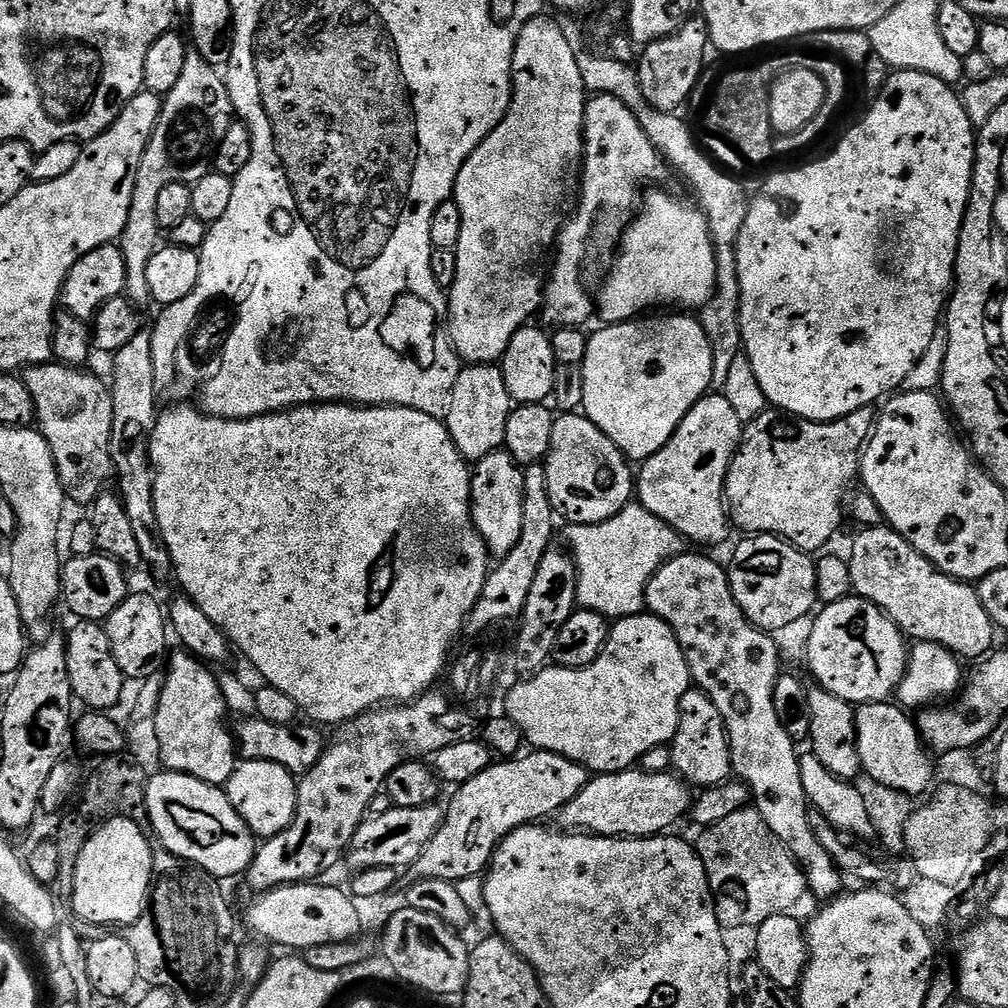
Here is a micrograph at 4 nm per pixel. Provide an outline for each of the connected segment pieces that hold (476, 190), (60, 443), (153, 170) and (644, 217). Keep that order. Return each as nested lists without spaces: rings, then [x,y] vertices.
[[[541,14],[535,16],[530,22],[526,22],[526,26],[522,26],[522,34],[518,34],[516,39],[516,45],[514,46],[514,58],[512,59],[512,105],[508,107],[508,113],[502,118],[502,122],[492,131],[485,140],[477,146],[474,150],[474,154],[470,154],[470,158],[466,158],[466,162],[462,166],[462,170],[458,174],[456,179],[456,187],[454,189],[454,199],[458,206],[458,214],[462,214],[462,234],[458,234],[458,242],[454,249],[454,255],[456,255],[456,277],[452,280],[452,289],[448,292],[448,316],[446,312],[446,327],[448,330],[449,337],[452,341],[452,347],[456,349],[457,356],[460,357],[461,361],[467,362],[468,364],[496,364],[497,362],[503,361],[504,351],[510,346],[510,338],[514,338],[514,334],[518,329],[525,327],[529,323],[528,320],[532,315],[541,311],[544,303],[544,289],[546,287],[546,276],[540,271],[543,270],[544,264],[544,251],[551,249],[555,245],[556,241],[560,238],[560,229],[564,227],[566,223],[566,213],[569,211],[568,203],[577,199],[580,190],[580,181],[582,179],[582,165],[584,163],[584,106],[586,103],[586,89],[582,80],[582,73],[578,70],[578,63],[575,62],[574,53],[571,50],[570,42],[566,40],[566,34],[559,29],[555,19],[548,18],[547,15]]]
[[[49,362],[36,364],[33,368],[25,368],[22,372],[26,390],[30,390],[30,396],[34,398],[35,423],[54,454],[54,462],[58,466],[65,497],[79,506],[92,505],[100,497],[100,493],[109,487],[114,476],[112,467],[112,431],[114,430],[112,390],[105,381],[103,384],[94,373],[88,371],[84,368],[71,368],[68,364]]]
[[[190,50],[186,56],[186,67],[182,69],[182,78],[174,85],[174,90],[170,90],[167,96],[163,97],[160,106],[160,117],[158,126],[150,138],[148,148],[142,154],[142,162],[138,170],[138,178],[134,182],[134,198],[130,202],[130,214],[126,218],[124,233],[120,236],[118,246],[122,250],[122,258],[126,258],[126,286],[124,291],[129,300],[137,306],[144,306],[152,300],[150,294],[150,281],[146,275],[146,269],[150,267],[150,258],[161,247],[162,230],[158,226],[158,194],[166,190],[166,186],[175,184],[198,183],[207,172],[213,171],[216,163],[216,148],[226,138],[226,130],[234,122],[232,110],[232,99],[228,93],[228,86],[225,77],[217,69],[202,58],[195,50]]]
[[[652,190],[643,197],[634,219],[623,229],[618,241],[620,253],[600,288],[600,296],[598,292],[595,297],[598,316],[604,319],[605,325],[625,324],[627,320],[643,317],[647,308],[701,310],[716,292],[715,248],[703,209],[692,200],[679,200],[668,192],[660,191],[664,190]]]

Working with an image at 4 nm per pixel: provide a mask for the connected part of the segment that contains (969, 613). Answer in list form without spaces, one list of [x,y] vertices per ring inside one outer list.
[[[861,527],[858,532],[852,553],[846,556],[855,595],[881,608],[909,641],[940,644],[957,658],[984,658],[993,651],[998,629],[971,583],[936,571],[936,567],[893,528]]]

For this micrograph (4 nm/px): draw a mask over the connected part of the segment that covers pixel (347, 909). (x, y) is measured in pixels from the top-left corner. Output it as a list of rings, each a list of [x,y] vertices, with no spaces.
[[[324,883],[284,884],[281,888],[271,888],[269,892],[259,893],[255,897],[257,900],[248,908],[249,926],[261,936],[257,936],[261,941],[269,945],[281,944],[284,950],[307,950],[314,946],[355,941],[359,937],[356,935],[360,932],[360,912],[356,909],[357,901],[345,889],[344,893],[342,889],[331,888]]]

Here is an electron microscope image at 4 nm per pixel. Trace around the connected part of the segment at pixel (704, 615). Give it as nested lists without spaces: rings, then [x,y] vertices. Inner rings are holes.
[[[691,550],[668,560],[656,571],[646,586],[644,602],[651,615],[657,616],[666,622],[666,626],[670,626],[670,630],[674,630],[688,663],[689,677],[695,687],[708,693],[714,706],[718,706],[718,714],[722,714],[730,742],[733,773],[748,787],[751,803],[756,812],[762,814],[762,822],[770,826],[772,833],[792,851],[792,857],[804,869],[809,893],[813,897],[816,895],[820,902],[836,899],[841,895],[843,888],[840,887],[846,880],[830,854],[826,854],[826,846],[822,846],[822,842],[814,838],[814,830],[810,830],[810,801],[802,786],[800,756],[796,752],[798,744],[790,738],[790,734],[786,734],[786,730],[782,730],[782,722],[778,722],[778,714],[774,710],[774,686],[782,675],[780,648],[772,641],[775,639],[769,633],[755,628],[744,617],[731,592],[725,565],[720,565],[708,556],[695,556]]]

